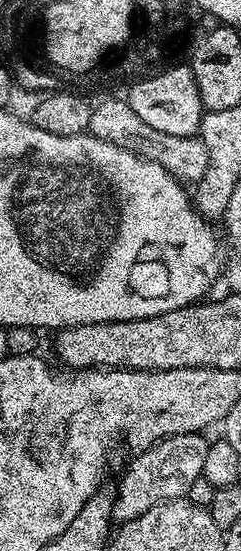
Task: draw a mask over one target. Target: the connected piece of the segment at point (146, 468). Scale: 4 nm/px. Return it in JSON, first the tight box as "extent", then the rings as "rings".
{"extent":[113,432,209,523],"rings":[[[200,432],[176,433],[173,437],[165,437],[157,445],[152,445],[146,453],[136,454],[133,461],[125,469],[121,482],[115,488],[113,498],[113,520],[124,523],[143,515],[143,511],[151,511],[164,501],[176,501],[184,498],[189,492],[191,483],[202,477],[203,458],[207,456],[209,441]]]}

